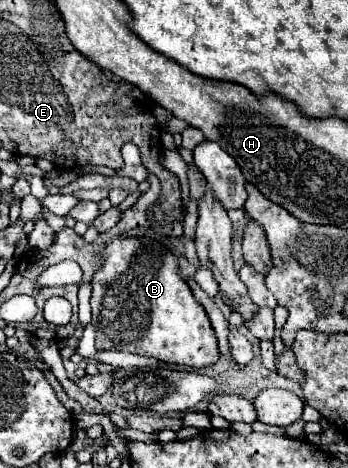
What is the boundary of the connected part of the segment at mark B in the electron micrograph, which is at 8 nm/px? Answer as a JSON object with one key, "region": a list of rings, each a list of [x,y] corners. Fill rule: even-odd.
{"region":[[[114,237],[98,255],[102,265],[92,277],[90,297],[98,351],[128,351],[196,369],[220,359],[208,315],[182,279],[178,259],[170,249],[156,239]]]}

